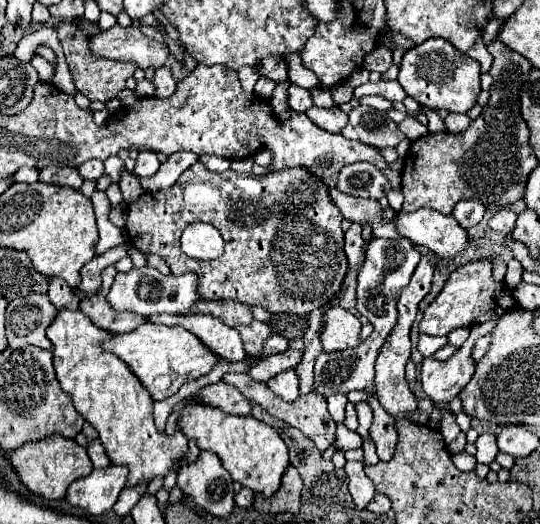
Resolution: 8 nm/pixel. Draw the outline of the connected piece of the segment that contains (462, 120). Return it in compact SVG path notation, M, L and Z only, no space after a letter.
M448 113L444 123L446 123L448 133L462 133L470 125L470 119L464 113Z

